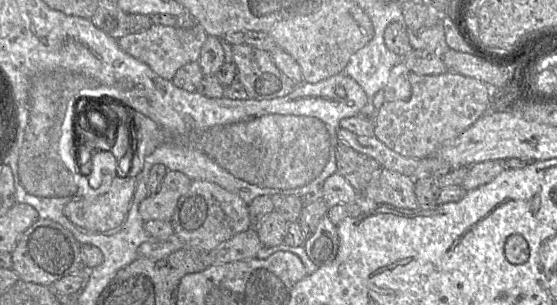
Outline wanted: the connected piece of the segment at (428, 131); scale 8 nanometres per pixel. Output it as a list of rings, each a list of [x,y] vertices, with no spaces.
[[[446,71],[439,75],[418,75],[410,72],[412,93],[408,100],[386,101],[375,114],[374,136],[388,148],[410,158],[434,155],[445,142],[457,137],[492,106],[492,88],[471,77]]]

